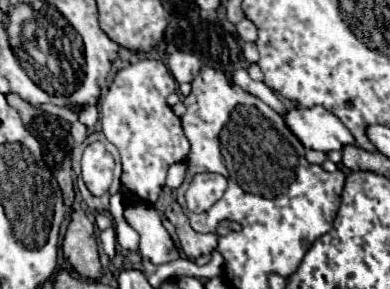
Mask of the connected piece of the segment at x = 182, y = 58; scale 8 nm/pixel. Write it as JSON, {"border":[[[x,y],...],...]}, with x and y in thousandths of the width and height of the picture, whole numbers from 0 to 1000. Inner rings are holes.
{"border":[[[449,180],[433,194],[428,228],[433,228],[438,256],[449,263],[449,277],[464,291],[464,284],[490,284],[510,256],[515,208],[479,180]]]}

